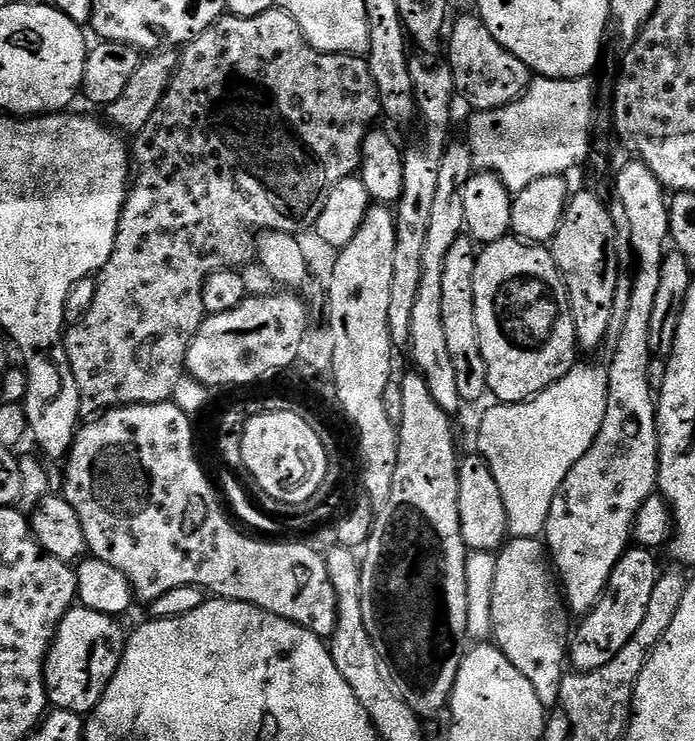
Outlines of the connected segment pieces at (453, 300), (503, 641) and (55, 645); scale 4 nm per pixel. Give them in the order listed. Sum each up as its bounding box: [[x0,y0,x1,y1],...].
[[442,238,489,401],[492,536,570,710],[44,606,126,714]]

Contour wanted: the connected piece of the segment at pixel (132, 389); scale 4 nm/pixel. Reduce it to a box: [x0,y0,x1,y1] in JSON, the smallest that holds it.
[62,6,381,418]

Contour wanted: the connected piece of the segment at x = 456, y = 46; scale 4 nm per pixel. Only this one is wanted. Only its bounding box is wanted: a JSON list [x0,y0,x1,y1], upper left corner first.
[446,15,530,112]

